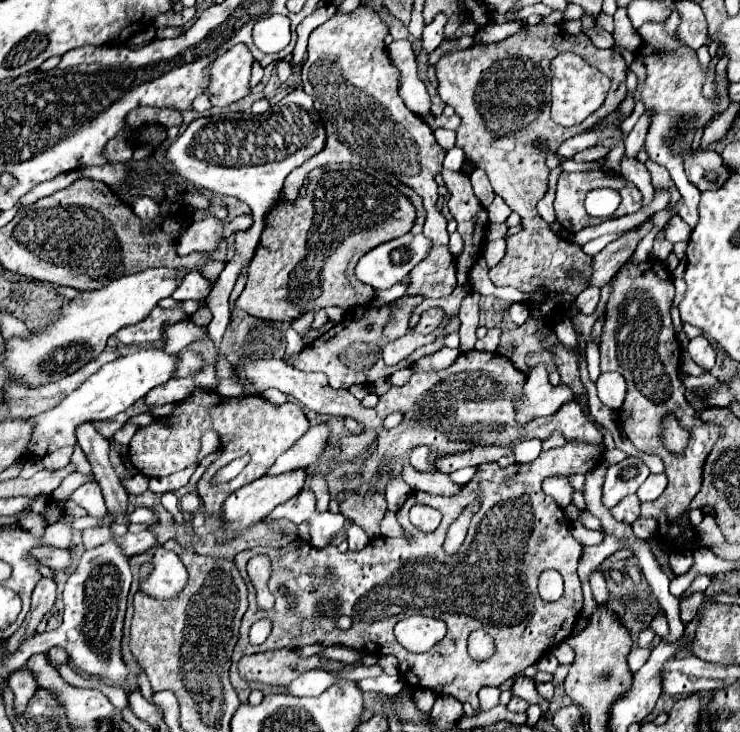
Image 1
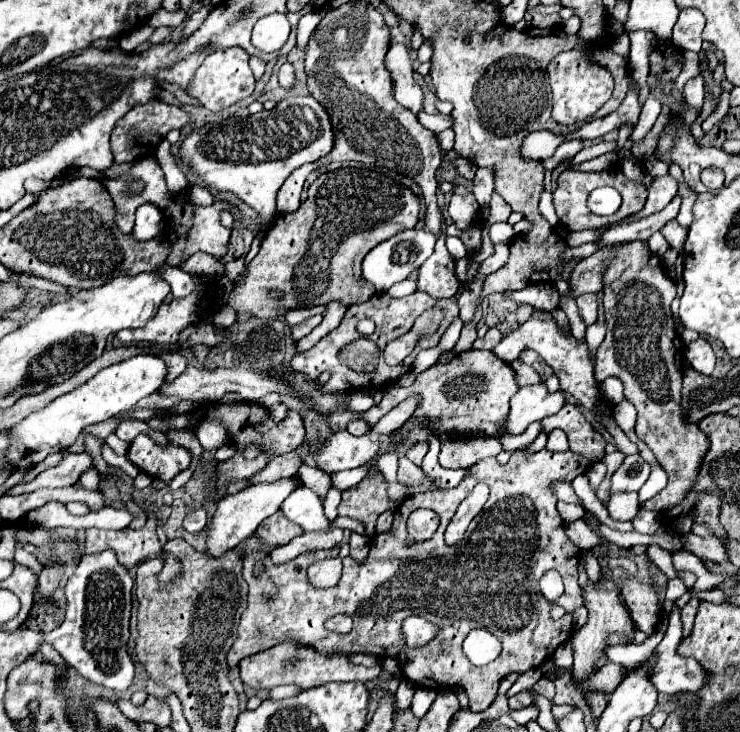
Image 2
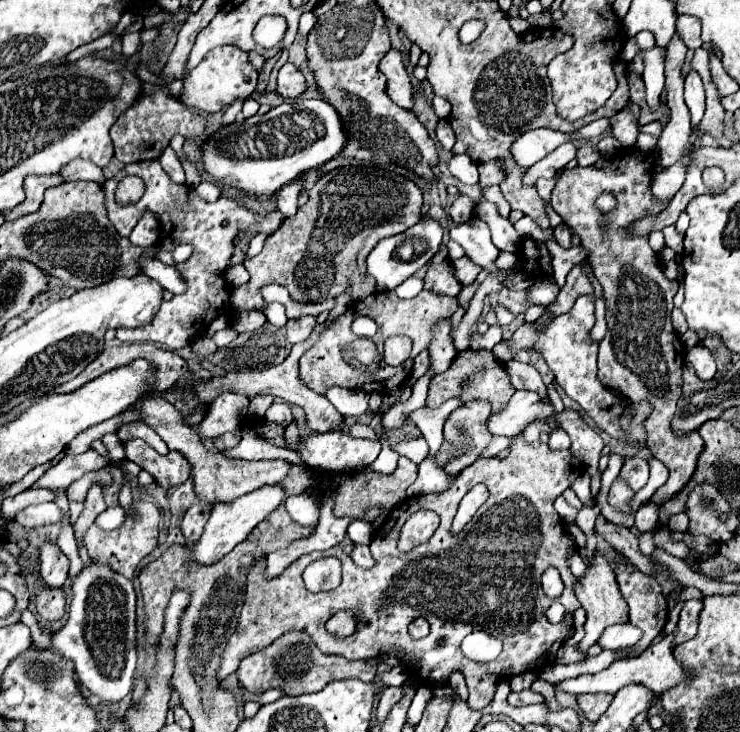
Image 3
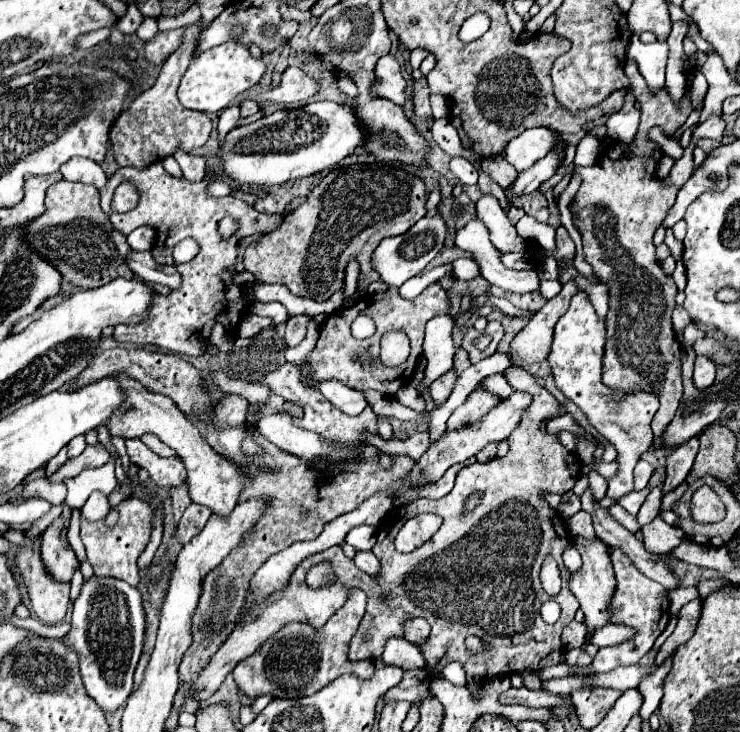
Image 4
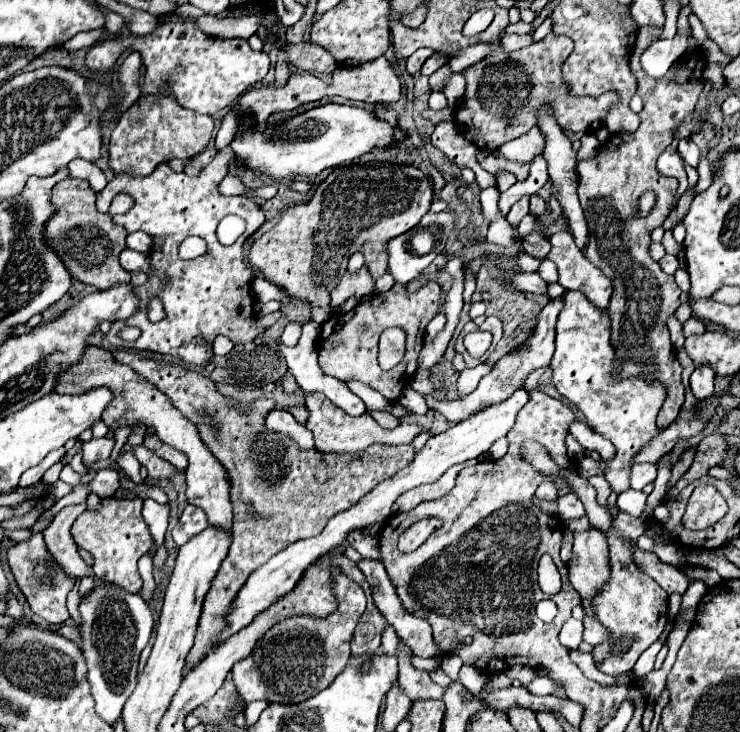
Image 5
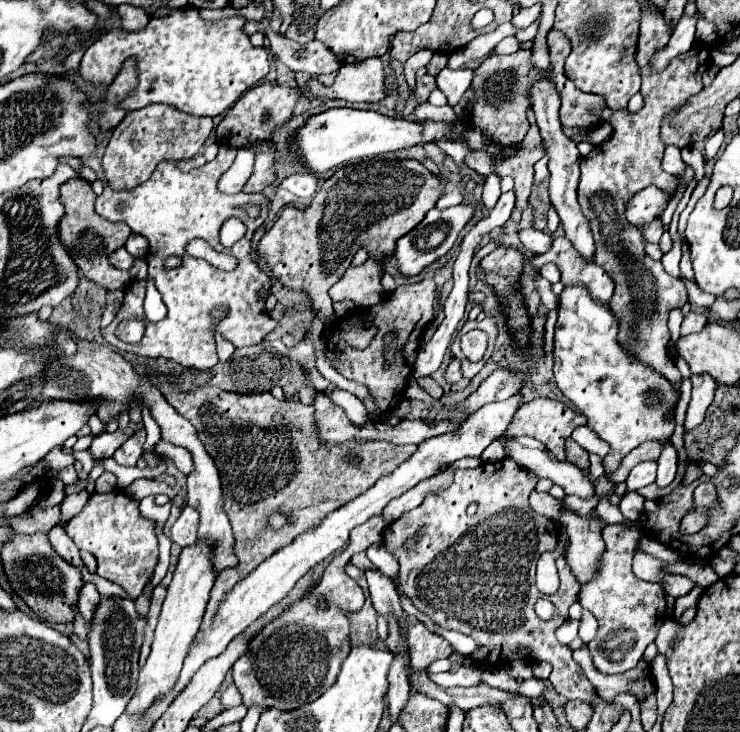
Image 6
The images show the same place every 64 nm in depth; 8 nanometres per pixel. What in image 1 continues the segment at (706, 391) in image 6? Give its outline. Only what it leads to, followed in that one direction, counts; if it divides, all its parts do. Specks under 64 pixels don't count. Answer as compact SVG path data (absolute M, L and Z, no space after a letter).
M703 335L690 340L687 352L698 366L708 366L706 370L710 370L714 366L714 360L716 360L715 351Z

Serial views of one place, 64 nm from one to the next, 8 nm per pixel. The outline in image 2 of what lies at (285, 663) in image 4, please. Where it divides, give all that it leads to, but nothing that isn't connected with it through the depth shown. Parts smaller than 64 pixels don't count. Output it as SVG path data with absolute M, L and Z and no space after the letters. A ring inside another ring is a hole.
M346 614L334 616L332 620L328 620L328 630L334 630L334 632L340 632L340 634L346 634L346 632L352 630L352 618L346 616ZM296 642L276 644L270 650L258 652L254 656L246 656L246 658L240 660L238 668L240 668L242 682L256 688L256 690L258 688L274 688L274 686L280 686L280 684L296 684L300 688L310 688L310 686L322 686L322 684L332 682L332 680L366 682L366 680L376 678L382 672L382 668L356 666L356 664L348 662L348 658L344 658L344 656L324 656L310 646L302 646L302 644L296 644Z

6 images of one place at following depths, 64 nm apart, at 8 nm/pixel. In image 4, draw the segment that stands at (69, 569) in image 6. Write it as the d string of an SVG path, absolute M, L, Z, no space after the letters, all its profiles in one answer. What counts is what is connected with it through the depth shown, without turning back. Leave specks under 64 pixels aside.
M40 542L30 548L20 548L16 552L16 564L24 576L36 616L46 624L62 622L70 600L70 584L60 584L48 578L40 560Z

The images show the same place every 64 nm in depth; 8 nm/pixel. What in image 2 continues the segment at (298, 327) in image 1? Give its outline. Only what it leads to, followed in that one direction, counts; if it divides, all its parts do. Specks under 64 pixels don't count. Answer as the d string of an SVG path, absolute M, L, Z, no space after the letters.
M318 306L318 308L304 308L304 310L290 310L290 312L286 312L286 322L288 322L288 326L298 326L298 324L306 322L310 316L322 314L324 310L326 310L324 306Z

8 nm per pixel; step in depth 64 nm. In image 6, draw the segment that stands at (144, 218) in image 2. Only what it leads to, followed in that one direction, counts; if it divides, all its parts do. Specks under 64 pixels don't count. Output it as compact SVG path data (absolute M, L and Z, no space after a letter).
M130 234L126 242L126 250L136 258L144 258L148 252L148 240L142 234Z

